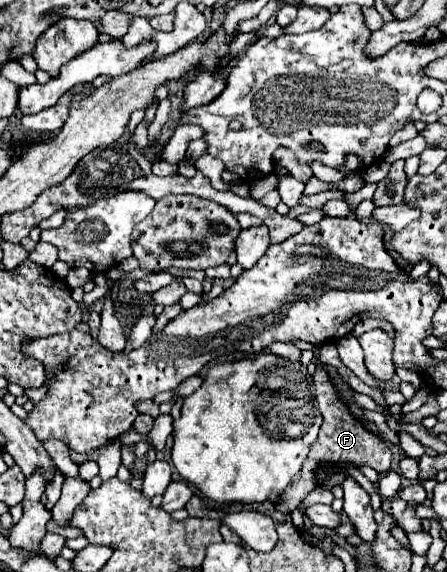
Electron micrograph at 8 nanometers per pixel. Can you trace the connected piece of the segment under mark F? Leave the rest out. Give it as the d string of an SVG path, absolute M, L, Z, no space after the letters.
M317 368L313 374L315 380L315 394L317 394L317 402L319 402L319 410L323 414L323 426L319 432L319 438L311 444L311 452L307 456L307 460L301 466L299 472L299 480L291 484L293 492L283 494L283 502L285 506L277 506L281 512L293 512L299 502L317 486L317 470L327 466L327 464L353 464L353 466L371 466L373 470L377 470L379 474L387 472L391 466L391 450L387 448L387 444L375 436L373 432L369 432L351 412L349 406L339 398L333 380L329 378L329 374L323 368Z

